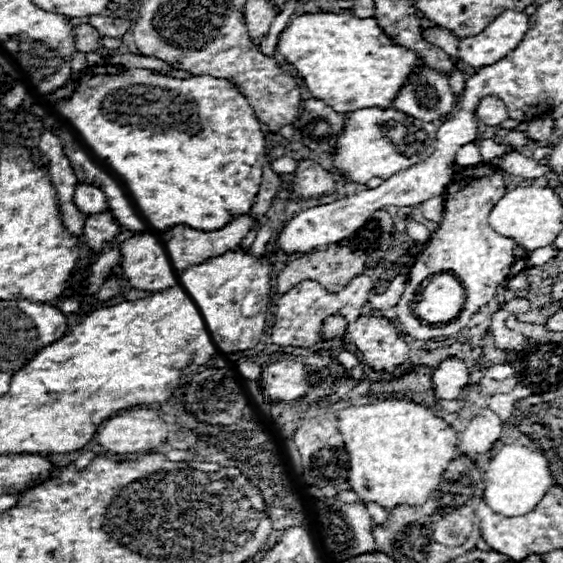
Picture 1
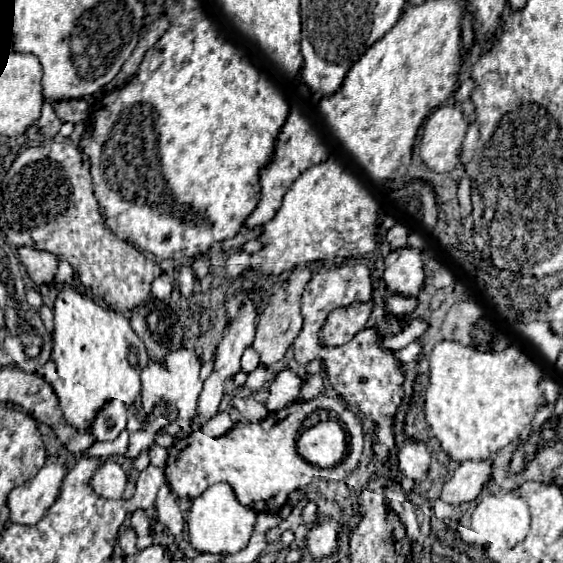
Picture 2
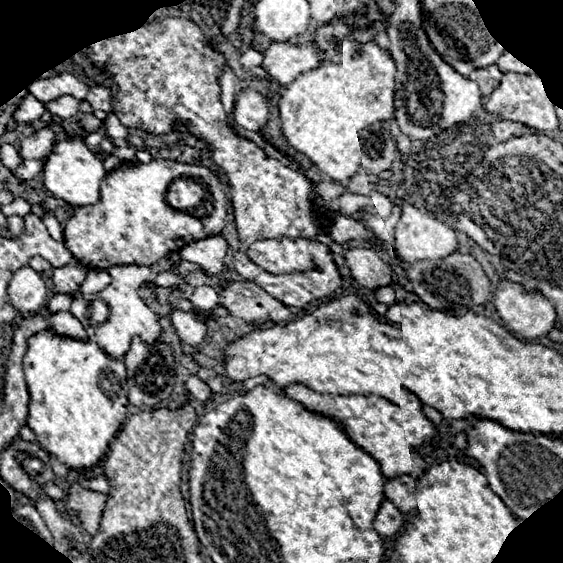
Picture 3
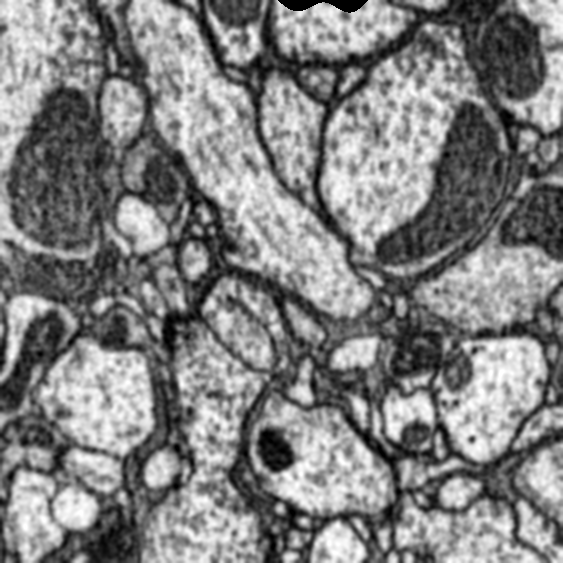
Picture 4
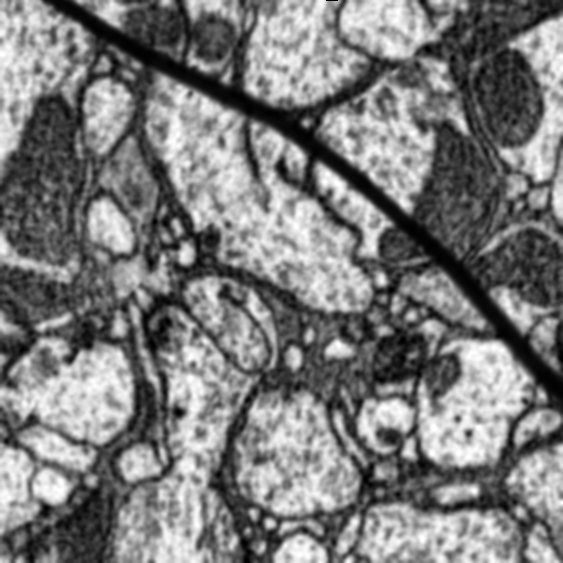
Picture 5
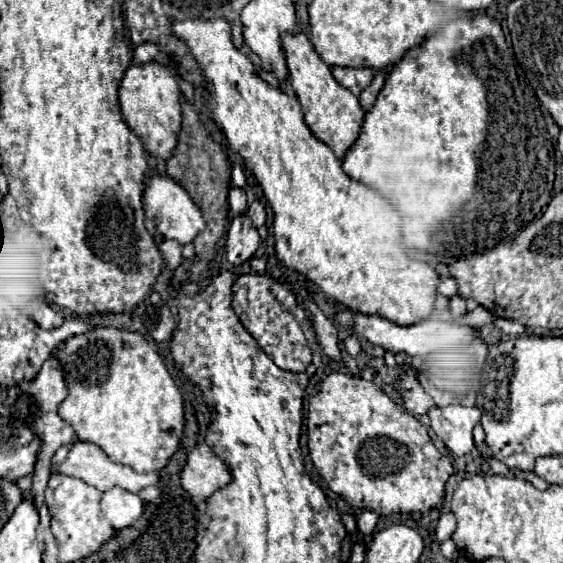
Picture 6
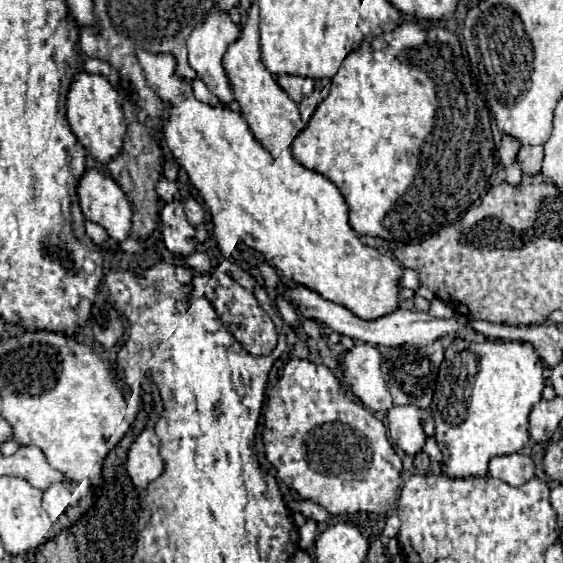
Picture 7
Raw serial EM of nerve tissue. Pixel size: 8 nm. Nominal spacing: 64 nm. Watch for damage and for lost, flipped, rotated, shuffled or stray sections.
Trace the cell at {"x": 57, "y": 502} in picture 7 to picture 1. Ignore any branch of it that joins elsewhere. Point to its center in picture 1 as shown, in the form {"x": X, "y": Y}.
{"x": 517, "y": 479}

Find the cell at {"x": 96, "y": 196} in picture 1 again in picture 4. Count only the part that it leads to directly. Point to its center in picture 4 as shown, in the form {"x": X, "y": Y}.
{"x": 351, "y": 75}

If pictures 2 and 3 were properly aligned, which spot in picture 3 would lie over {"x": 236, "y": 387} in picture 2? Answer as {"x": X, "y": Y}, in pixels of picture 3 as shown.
{"x": 175, "y": 284}

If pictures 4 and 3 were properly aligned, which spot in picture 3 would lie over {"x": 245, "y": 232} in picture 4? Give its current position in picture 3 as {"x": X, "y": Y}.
{"x": 359, "y": 332}

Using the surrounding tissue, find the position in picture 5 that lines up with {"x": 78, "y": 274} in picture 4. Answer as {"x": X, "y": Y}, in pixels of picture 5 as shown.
{"x": 50, "y": 284}

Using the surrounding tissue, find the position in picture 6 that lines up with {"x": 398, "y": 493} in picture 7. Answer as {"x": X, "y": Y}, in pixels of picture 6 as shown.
{"x": 451, "y": 495}

